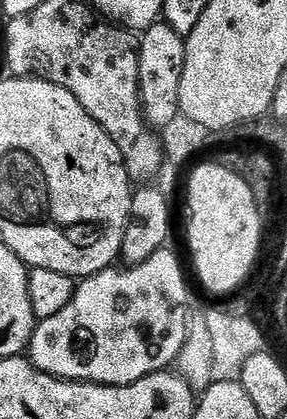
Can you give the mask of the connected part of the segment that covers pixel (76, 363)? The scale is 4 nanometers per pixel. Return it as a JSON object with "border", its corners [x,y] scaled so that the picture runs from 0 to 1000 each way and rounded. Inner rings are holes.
{"border":[[[589,589],[551,597],[526,609],[509,625],[446,637],[383,637],[362,642],[355,652],[338,652],[324,661],[293,663],[272,678],[261,704],[220,742],[178,752],[178,761],[150,761],[129,768],[129,783],[115,790],[115,807],[101,814],[94,850],[136,885],[150,885],[181,900],[213,900],[223,909],[328,909],[334,919],[453,919],[484,905],[498,905],[530,890],[557,890],[585,883],[613,864],[627,840],[638,838],[641,814],[655,804],[666,740],[659,742],[659,680],[645,673],[645,652],[631,644],[631,623],[599,604]]]}

